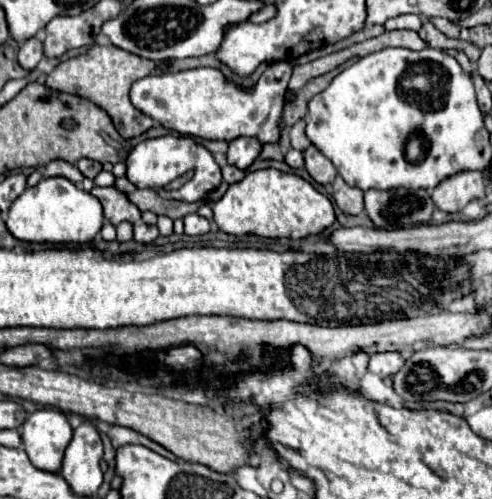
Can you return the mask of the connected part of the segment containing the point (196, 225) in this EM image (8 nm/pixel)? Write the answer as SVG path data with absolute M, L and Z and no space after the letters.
M187 214L183 218L183 224L185 224L185 234L189 234L189 236L197 236L197 234L209 232L209 220L199 216L199 214Z

